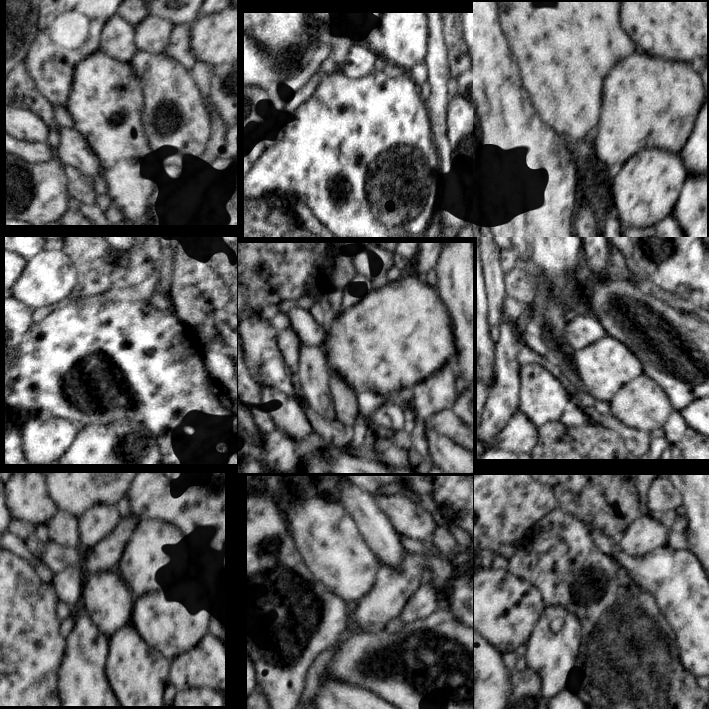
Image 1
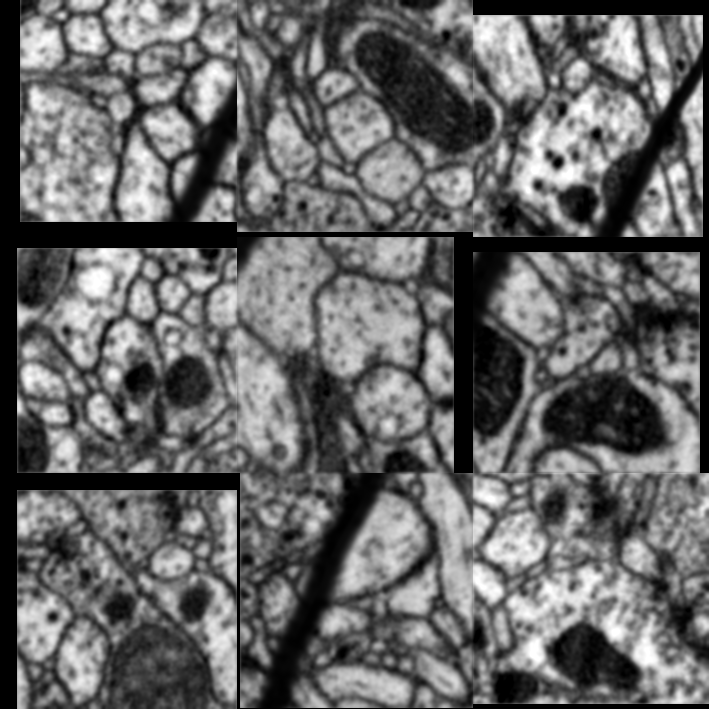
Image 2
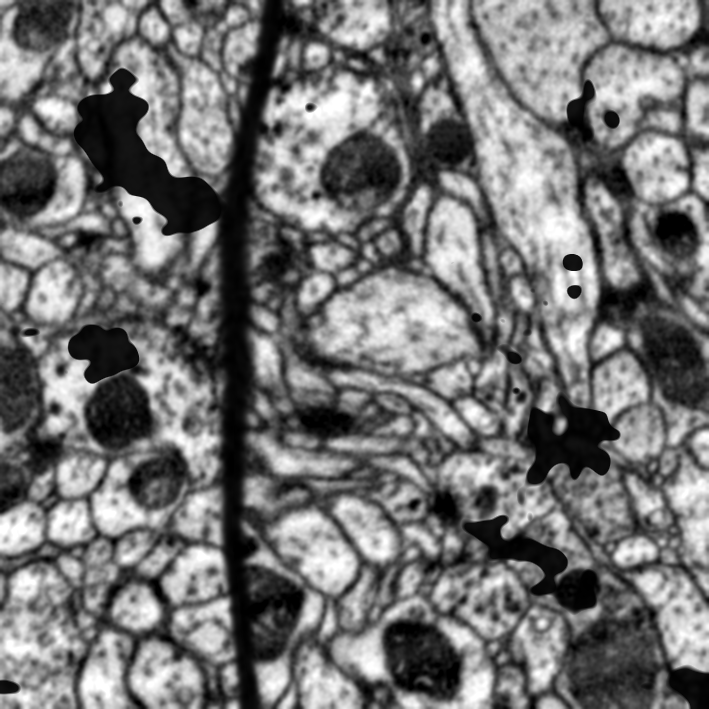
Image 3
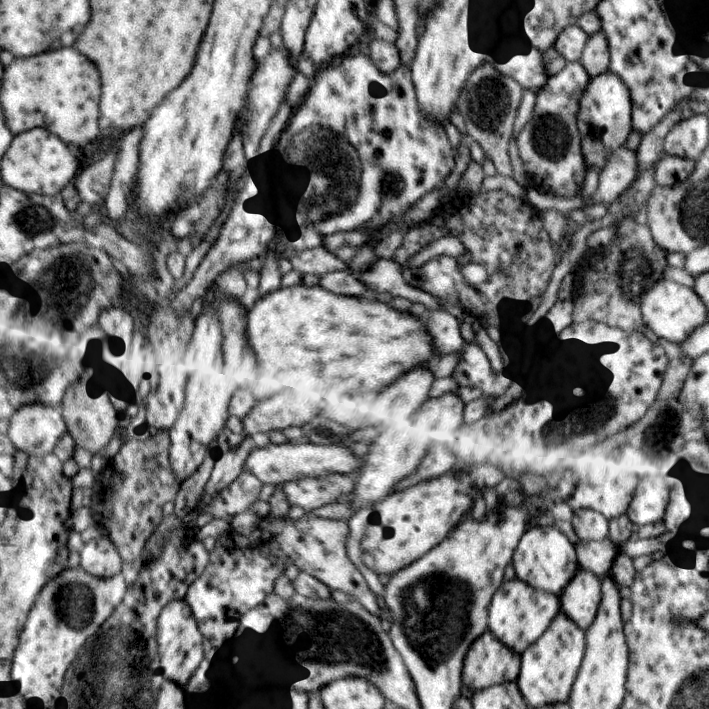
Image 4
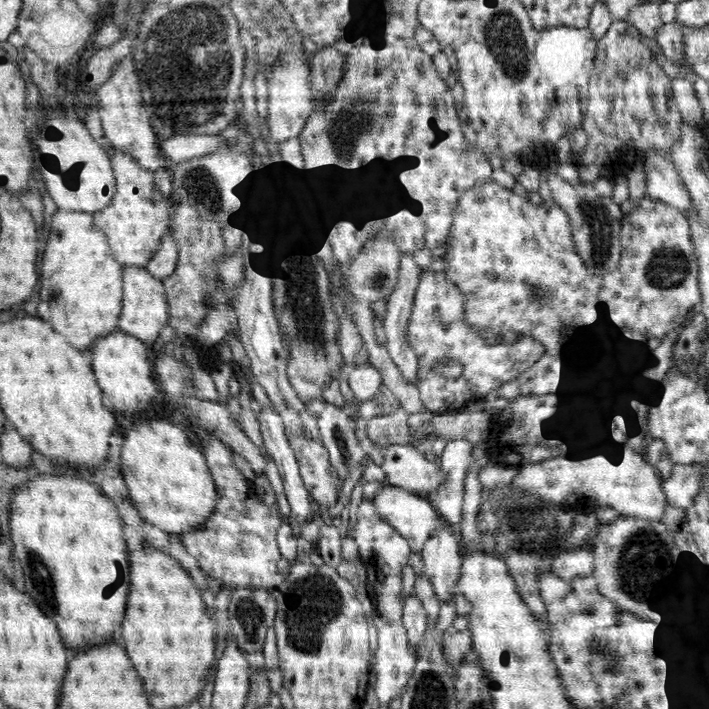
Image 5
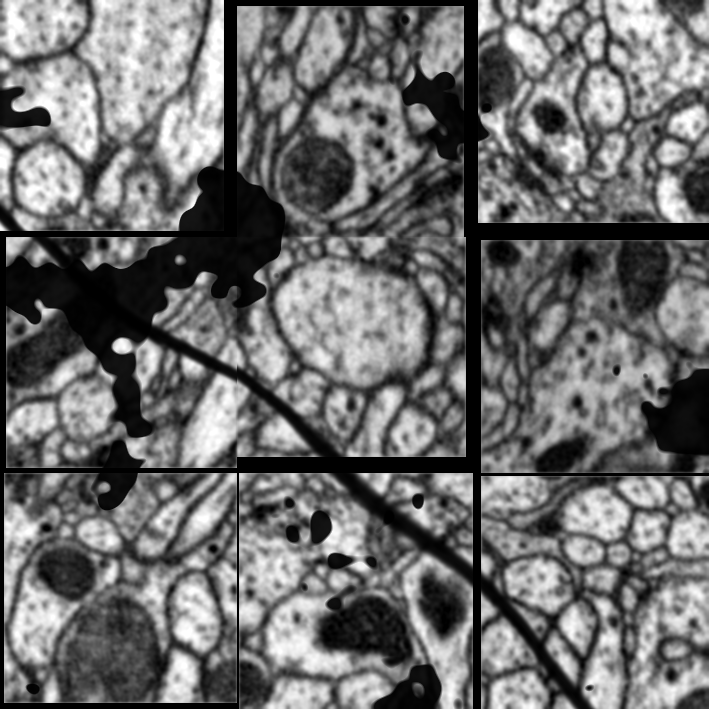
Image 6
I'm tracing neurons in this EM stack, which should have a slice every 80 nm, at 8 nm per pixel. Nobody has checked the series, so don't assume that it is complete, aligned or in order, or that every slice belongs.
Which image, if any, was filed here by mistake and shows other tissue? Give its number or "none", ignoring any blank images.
5

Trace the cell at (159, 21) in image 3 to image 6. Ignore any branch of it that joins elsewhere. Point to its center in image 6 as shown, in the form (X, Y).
(594, 41)

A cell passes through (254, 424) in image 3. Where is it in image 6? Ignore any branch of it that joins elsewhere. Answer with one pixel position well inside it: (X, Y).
(412, 434)

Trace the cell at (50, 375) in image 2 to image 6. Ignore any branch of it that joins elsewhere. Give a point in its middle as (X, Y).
(689, 124)

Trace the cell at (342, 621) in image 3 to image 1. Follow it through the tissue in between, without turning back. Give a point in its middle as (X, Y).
(393, 586)

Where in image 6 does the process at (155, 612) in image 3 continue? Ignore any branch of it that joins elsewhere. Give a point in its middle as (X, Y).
(578, 623)

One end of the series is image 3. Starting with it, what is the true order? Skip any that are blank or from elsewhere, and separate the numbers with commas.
3, 1, 2, 4, 6

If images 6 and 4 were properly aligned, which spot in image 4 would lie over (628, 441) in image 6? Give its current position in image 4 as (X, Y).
(617, 420)

